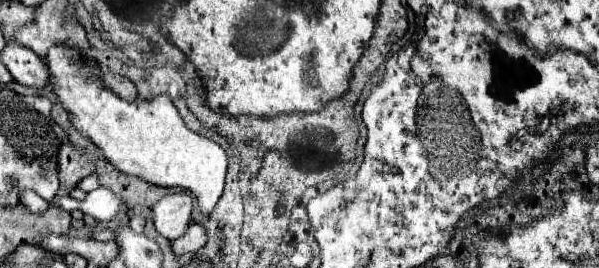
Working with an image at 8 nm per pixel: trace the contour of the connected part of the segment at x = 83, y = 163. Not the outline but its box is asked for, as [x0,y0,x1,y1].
[58,144,94,194]

